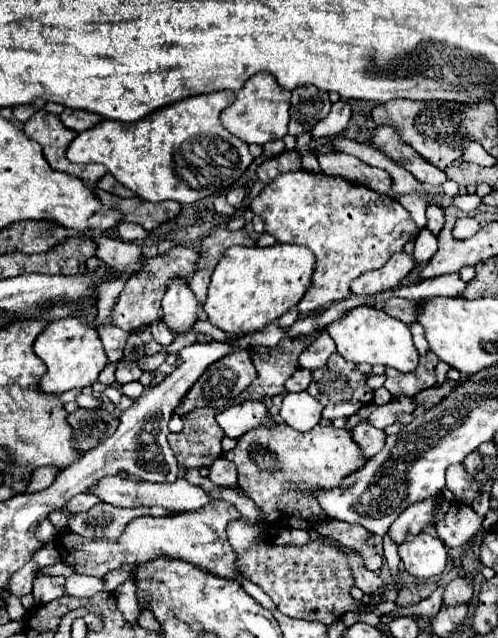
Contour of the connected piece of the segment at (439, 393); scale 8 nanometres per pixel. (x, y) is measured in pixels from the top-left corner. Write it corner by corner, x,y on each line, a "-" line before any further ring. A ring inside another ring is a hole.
446,381
446,383
442,383
440,387
428,387
428,389
422,389
422,391
418,391
416,393
416,405
422,405
424,409
432,409
436,403
440,403
446,395
448,395
448,391
452,391
454,387
458,385
458,381

